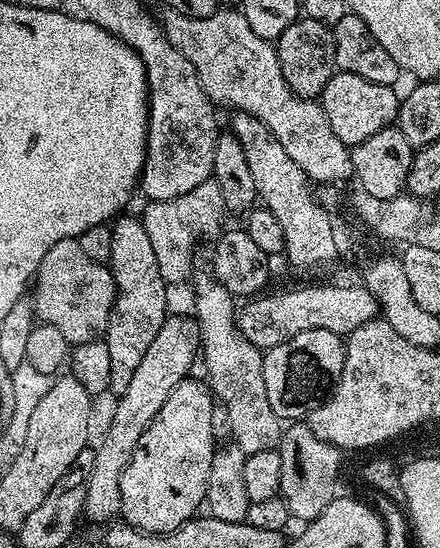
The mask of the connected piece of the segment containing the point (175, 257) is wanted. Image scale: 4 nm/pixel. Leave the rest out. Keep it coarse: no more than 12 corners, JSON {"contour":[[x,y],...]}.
{"contour":[[220,181],[139,217],[166,284],[188,283],[193,249],[227,214]]}

